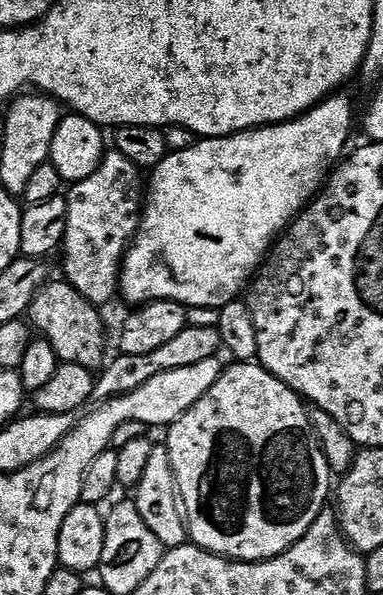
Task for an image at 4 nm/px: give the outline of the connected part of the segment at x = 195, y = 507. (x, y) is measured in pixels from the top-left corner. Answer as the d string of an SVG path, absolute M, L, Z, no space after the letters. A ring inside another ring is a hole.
M234 363L231 366L231 369L230 366L223 368L220 379L216 379L214 386L181 419L165 430L164 444L178 484L178 499L186 518L189 540L201 549L219 553L221 557L228 557L232 561L267 561L288 551L310 530L312 523L316 523L316 519L324 511L325 505L322 504L325 503L326 496L329 493L331 496L332 493L332 481L330 485L332 474L330 466L326 464L326 456L322 453L322 446L319 445L317 437L314 436L314 429L310 425L307 402L294 390L289 389L279 377L262 368L261 364Z

